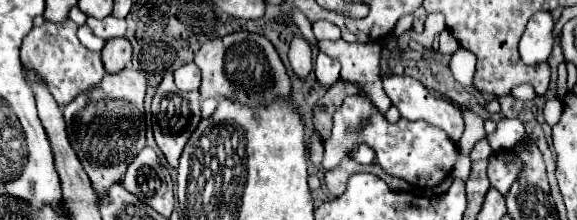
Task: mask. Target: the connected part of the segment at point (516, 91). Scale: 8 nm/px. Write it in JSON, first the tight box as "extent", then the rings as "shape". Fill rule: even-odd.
{"extent":[510,84,537,101],"shape":[[[522,84],[512,89],[510,96],[514,99],[523,101],[532,100],[537,97],[533,87],[530,84]]]}

